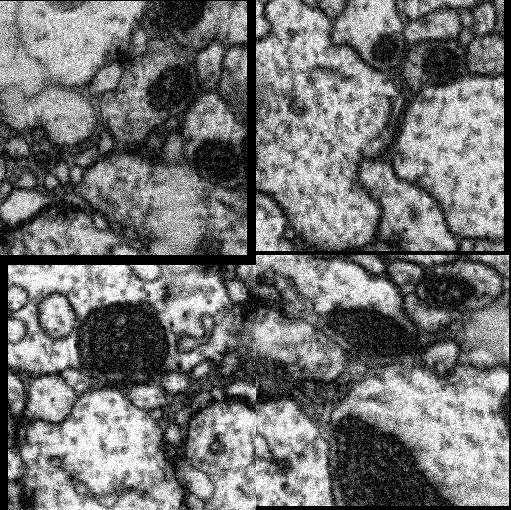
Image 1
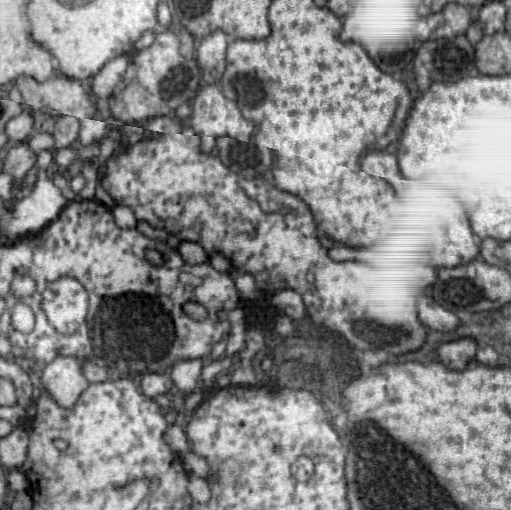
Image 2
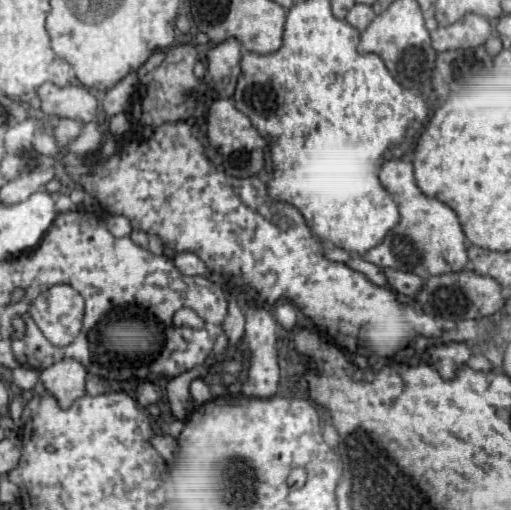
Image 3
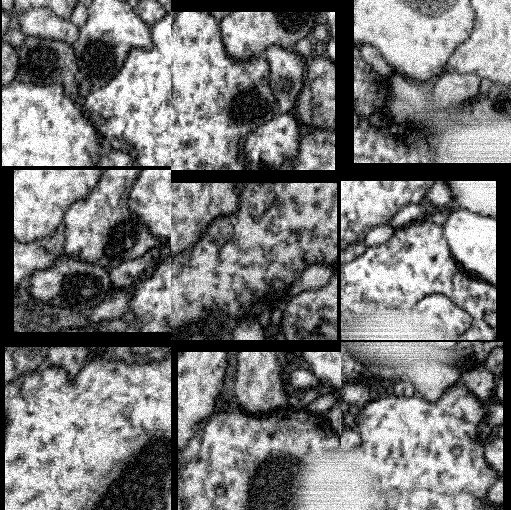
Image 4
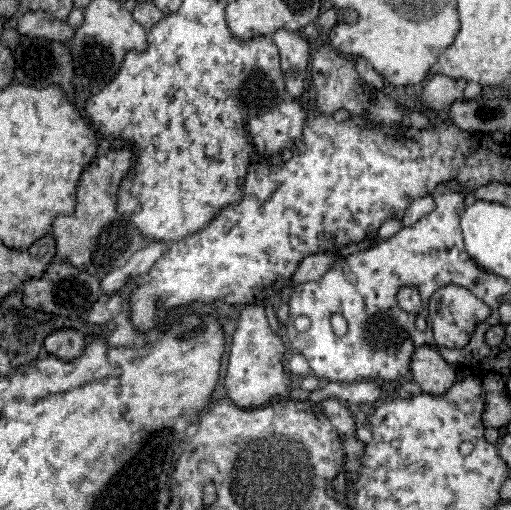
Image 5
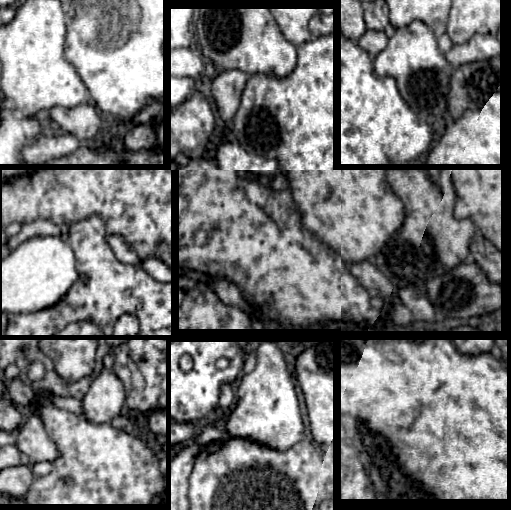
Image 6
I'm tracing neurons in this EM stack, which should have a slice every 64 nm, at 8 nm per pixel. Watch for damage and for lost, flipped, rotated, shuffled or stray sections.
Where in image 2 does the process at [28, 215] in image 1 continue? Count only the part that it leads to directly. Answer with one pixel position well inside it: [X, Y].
[31, 213]

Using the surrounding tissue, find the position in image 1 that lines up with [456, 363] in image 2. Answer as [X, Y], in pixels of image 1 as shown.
[436, 358]

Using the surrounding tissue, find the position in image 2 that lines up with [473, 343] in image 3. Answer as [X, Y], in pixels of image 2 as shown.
[478, 332]

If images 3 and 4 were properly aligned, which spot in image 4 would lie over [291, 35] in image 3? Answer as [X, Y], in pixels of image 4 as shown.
[213, 47]

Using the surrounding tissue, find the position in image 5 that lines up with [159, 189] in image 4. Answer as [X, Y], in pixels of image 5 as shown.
[145, 198]

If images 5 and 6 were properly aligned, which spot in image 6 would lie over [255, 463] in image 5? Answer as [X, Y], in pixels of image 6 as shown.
[273, 500]

